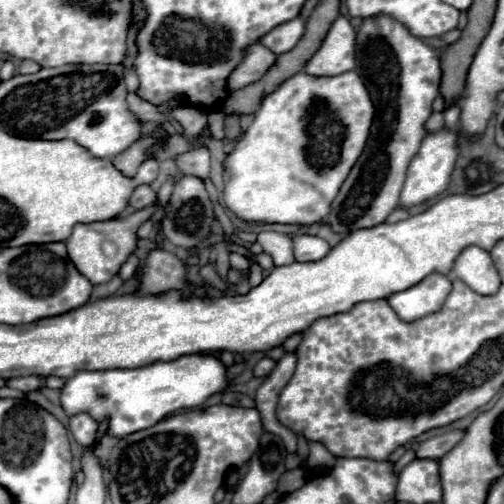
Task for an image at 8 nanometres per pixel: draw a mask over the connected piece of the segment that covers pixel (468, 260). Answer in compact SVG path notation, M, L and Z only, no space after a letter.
M465 247L455 265L453 265L453 277L465 281L473 291L481 295L493 295L497 293L501 279L497 277L497 269L489 257L489 253L481 247Z

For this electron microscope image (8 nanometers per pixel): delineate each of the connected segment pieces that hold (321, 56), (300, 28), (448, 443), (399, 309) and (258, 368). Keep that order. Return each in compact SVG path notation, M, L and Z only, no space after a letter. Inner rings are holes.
M339 15L331 25L319 51L305 63L307 75L339 75L355 67L355 29Z
M295 17L287 23L277 25L275 29L271 29L265 37L261 37L259 43L263 43L267 49L271 49L273 53L285 53L289 49L293 49L297 45L297 41L303 37L305 33L305 21L301 17Z
M455 429L455 431L443 433L443 435L431 437L431 439L427 439L425 443L421 443L421 447L417 449L417 457L419 457L419 459L425 459L425 457L427 457L427 459L439 459L439 457L443 457L449 449L453 449L453 445L457 445L463 435L465 435L463 429Z
M431 273L421 283L387 297L389 307L397 313L401 321L417 321L425 315L435 313L445 303L445 297L449 295L453 281L449 275Z
M263 357L263 359L255 365L253 375L255 375L255 377L267 377L267 375L273 371L273 367L275 367L275 361L269 359L269 357Z

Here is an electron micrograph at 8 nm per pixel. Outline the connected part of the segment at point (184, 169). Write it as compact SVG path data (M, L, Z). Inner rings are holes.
M199 147L199 149L187 151L183 155L177 155L175 163L183 175L197 175L197 177L205 179L209 175L209 149Z

